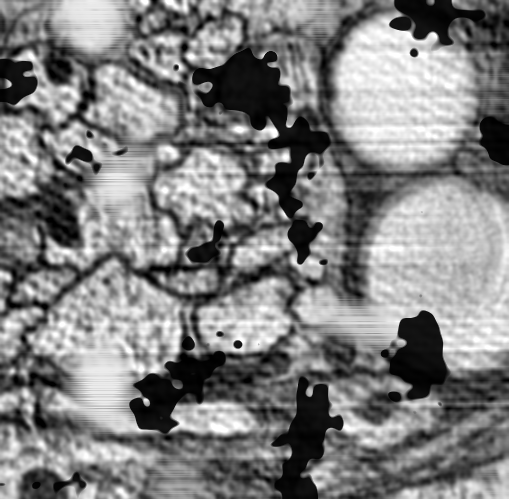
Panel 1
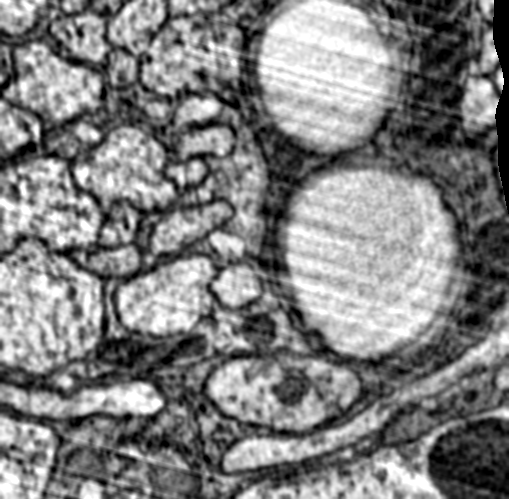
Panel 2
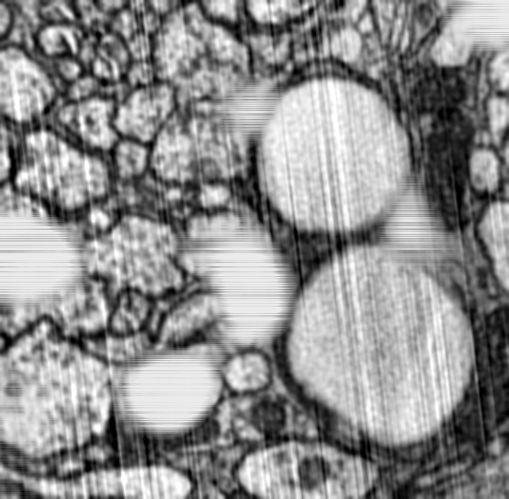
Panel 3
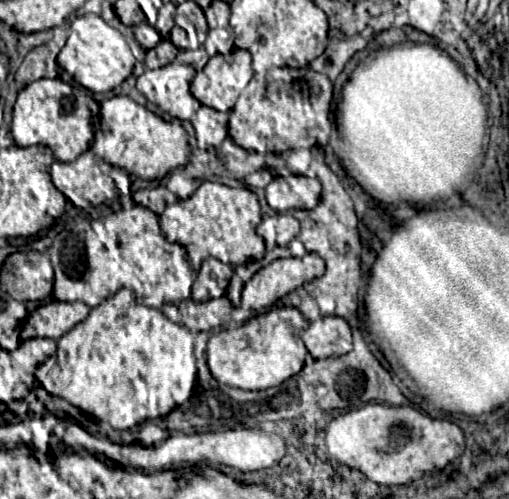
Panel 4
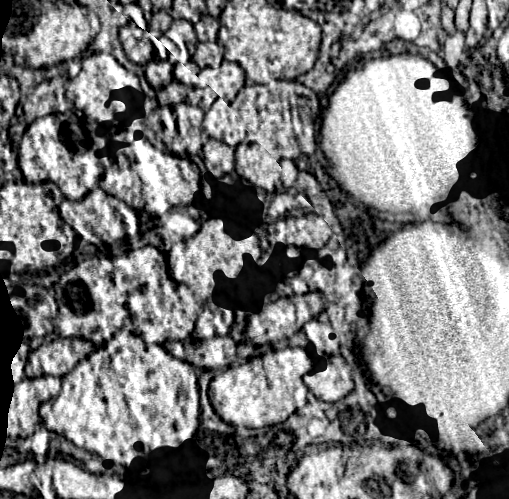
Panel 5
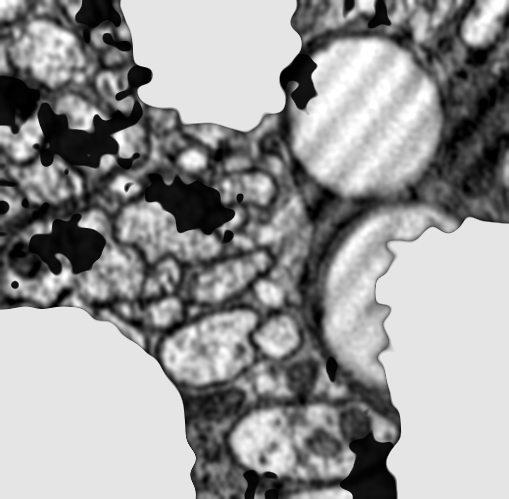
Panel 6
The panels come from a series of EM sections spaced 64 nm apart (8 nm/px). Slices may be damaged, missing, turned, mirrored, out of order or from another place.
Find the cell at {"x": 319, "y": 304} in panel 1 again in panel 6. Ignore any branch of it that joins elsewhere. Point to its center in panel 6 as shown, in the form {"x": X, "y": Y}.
{"x": 279, "y": 336}

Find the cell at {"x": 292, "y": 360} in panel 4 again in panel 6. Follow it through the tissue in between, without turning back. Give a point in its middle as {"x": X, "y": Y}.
{"x": 215, "y": 349}

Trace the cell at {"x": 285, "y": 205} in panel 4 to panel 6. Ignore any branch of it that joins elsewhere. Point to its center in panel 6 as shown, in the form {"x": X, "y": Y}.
{"x": 255, "y": 188}

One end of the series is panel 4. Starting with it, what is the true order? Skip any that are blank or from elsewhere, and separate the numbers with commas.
4, 3, 1, 2, 5, 6

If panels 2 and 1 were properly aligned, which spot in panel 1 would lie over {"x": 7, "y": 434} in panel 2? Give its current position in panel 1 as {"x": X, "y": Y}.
{"x": 88, "y": 455}

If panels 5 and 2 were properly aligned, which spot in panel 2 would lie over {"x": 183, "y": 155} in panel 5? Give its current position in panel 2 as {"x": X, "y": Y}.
{"x": 87, "y": 63}

